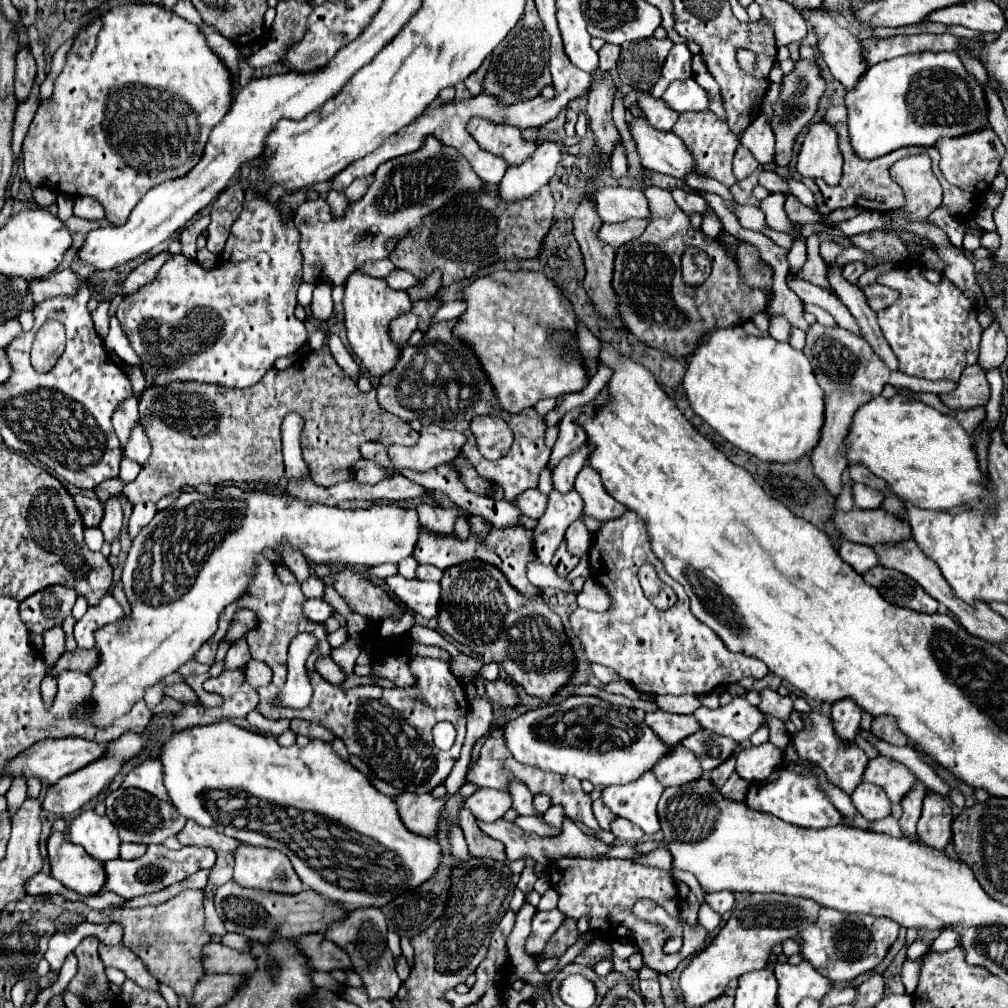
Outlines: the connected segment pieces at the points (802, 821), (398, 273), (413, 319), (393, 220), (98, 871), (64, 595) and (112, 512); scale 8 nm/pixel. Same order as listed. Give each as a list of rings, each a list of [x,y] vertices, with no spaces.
[[[815,764],[803,768],[803,772],[789,772],[787,768],[779,768],[773,772],[771,780],[761,780],[751,784],[745,802],[761,812],[769,812],[783,822],[803,826],[803,828],[829,828],[843,822],[839,810],[831,804],[823,788],[819,786],[819,778],[815,772]]]
[[[393,270],[387,278],[387,284],[391,286],[391,288],[397,288],[397,290],[407,290],[407,288],[411,288],[411,286],[415,286],[419,280],[417,278],[413,278],[409,272],[405,272],[405,270]]]
[[[407,312],[407,314],[397,316],[397,318],[391,322],[391,326],[389,326],[389,336],[393,336],[393,340],[395,340],[397,346],[405,346],[407,340],[409,340],[409,336],[411,336],[411,332],[413,332],[415,328],[417,328],[417,316],[411,314],[411,312]]]
[[[427,136],[417,152],[381,164],[363,198],[351,202],[341,218],[331,214],[329,204],[323,198],[303,202],[293,212],[295,226],[301,232],[303,282],[345,284],[347,276],[365,262],[389,256],[385,246],[387,240],[403,240],[409,232],[421,228],[425,216],[441,210],[455,196],[481,192],[483,186],[485,182],[475,174],[471,162],[457,152],[457,148],[449,148],[449,144],[441,144],[441,140]]]
[[[51,832],[47,840],[51,876],[77,894],[97,894],[105,882],[103,864],[91,858],[81,846],[67,840],[63,832]]]
[[[61,584],[51,586],[53,590],[41,590],[21,602],[21,620],[33,634],[41,634],[47,628],[59,626],[69,614],[77,600],[73,588]]]
[[[109,498],[105,502],[105,516],[99,524],[101,532],[105,534],[105,542],[115,542],[121,536],[121,526],[123,526],[123,510],[117,498]]]

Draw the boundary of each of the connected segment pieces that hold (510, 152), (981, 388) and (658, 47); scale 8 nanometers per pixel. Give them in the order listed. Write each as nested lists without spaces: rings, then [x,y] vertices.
[[[471,118],[469,132],[483,150],[495,156],[501,156],[509,166],[521,164],[537,148],[537,142],[525,140],[519,128],[505,126],[505,124],[493,124],[485,118]]]
[[[971,364],[961,374],[959,386],[949,394],[939,394],[939,398],[949,408],[975,408],[989,402],[989,382],[985,378],[985,370],[977,364]]]
[[[649,38],[637,42],[625,42],[621,46],[621,58],[617,64],[617,74],[623,84],[635,90],[651,90],[661,76],[663,62],[675,44],[665,38]]]

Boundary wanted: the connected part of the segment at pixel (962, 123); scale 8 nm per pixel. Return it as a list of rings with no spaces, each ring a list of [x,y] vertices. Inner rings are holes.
[[[919,52],[871,66],[845,94],[847,128],[855,154],[875,160],[903,146],[935,146],[941,136],[961,136],[987,126],[981,84],[949,52]]]

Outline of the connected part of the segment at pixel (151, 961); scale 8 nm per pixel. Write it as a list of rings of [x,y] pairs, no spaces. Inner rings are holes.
[[[183,890],[165,904],[145,908],[95,910],[81,902],[69,902],[63,896],[51,896],[51,900],[63,910],[83,914],[85,921],[89,923],[121,924],[123,926],[121,944],[141,958],[151,976],[155,976],[161,984],[171,986],[177,992],[177,996],[187,998],[187,1002],[191,1004],[193,988],[197,980],[205,976],[205,970],[201,968],[201,948],[211,940],[211,934],[205,930],[203,890]]]

